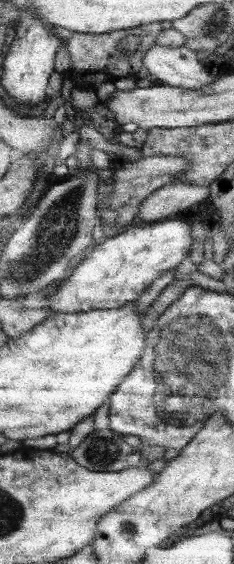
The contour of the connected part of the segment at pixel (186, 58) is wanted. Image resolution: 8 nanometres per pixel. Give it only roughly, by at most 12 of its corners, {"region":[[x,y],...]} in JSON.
{"region":[[156,45],[145,73],[164,85],[208,89],[218,76],[188,46]]}

